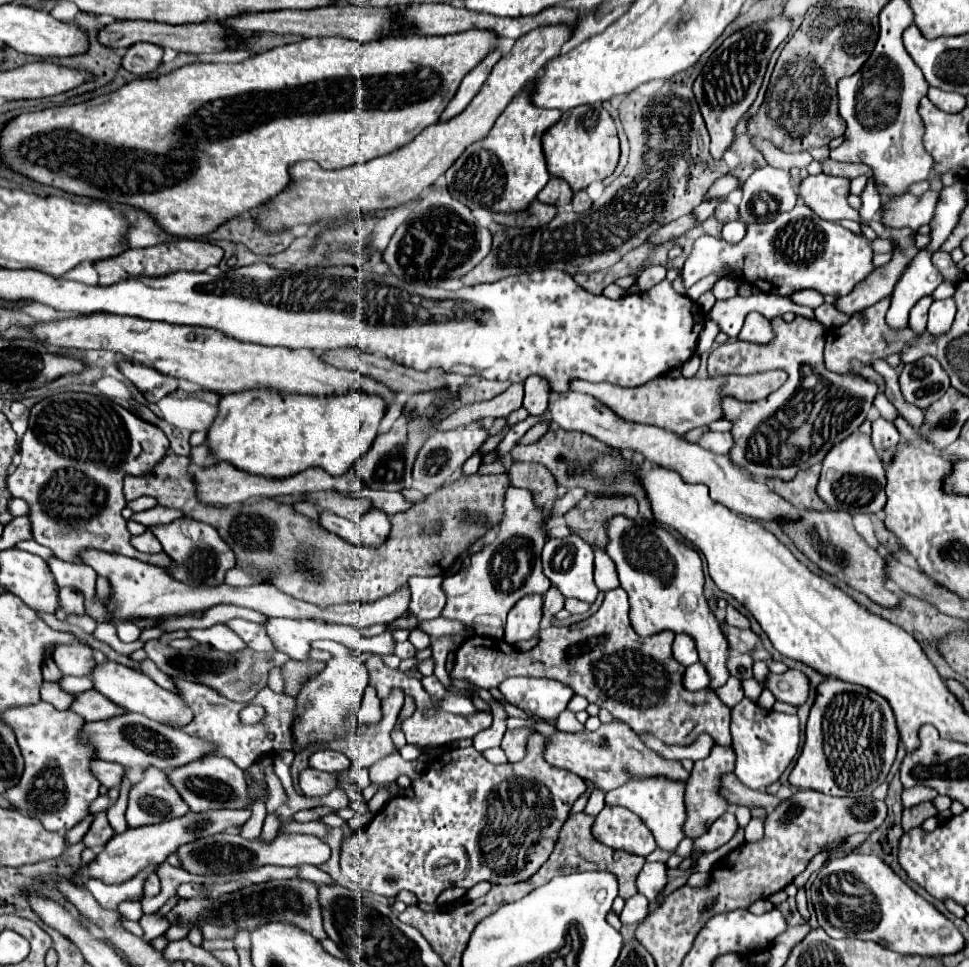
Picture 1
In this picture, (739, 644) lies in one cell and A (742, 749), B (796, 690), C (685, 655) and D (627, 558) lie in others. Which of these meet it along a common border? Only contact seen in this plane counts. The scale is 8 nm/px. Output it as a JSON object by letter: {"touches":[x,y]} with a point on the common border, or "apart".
{"A":"apart","B":"apart","C":"apart","D":{"touches":[724,635]}}

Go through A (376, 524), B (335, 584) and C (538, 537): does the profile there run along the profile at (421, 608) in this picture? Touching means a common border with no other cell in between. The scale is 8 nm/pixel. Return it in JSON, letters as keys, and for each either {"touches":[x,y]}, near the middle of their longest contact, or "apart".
{"A":"apart","B":{"touches":[423,576]},"C":{"touches":[444,596]}}

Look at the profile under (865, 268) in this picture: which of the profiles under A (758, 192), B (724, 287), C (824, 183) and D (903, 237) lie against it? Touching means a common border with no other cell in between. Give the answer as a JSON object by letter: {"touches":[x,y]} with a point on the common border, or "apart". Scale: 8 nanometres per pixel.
{"A":{"touches":[773,216]},"B":{"touches":[735,277]},"C":{"touches":[815,213]},"D":{"touches":[857,284]}}

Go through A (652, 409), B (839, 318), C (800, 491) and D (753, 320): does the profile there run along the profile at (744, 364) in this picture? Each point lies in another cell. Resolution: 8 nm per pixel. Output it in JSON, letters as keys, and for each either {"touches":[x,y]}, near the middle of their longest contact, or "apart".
{"A":{"touches":[748,375]},"B":{"touches":[822,323]},"C":{"touches":[789,479]},"D":{"touches":[760,342]}}

